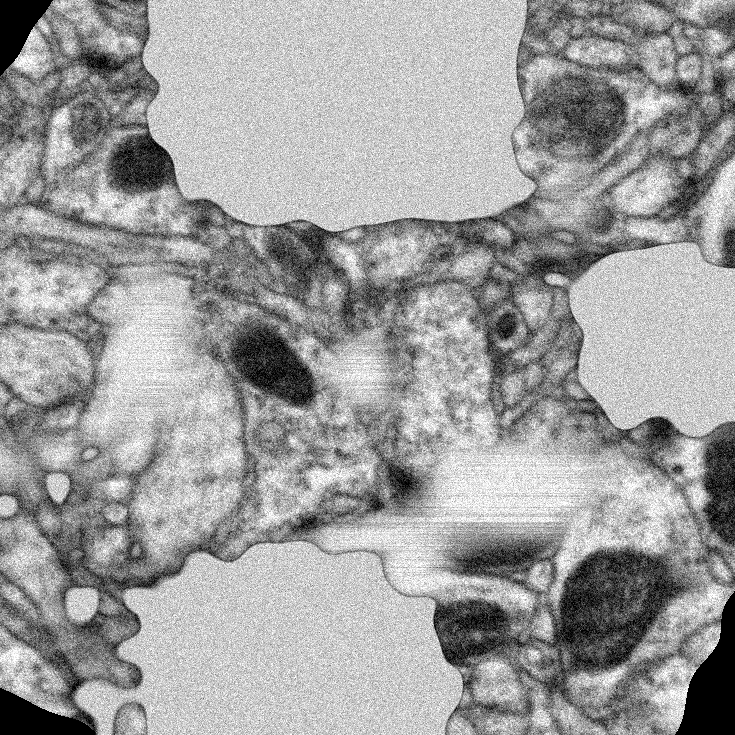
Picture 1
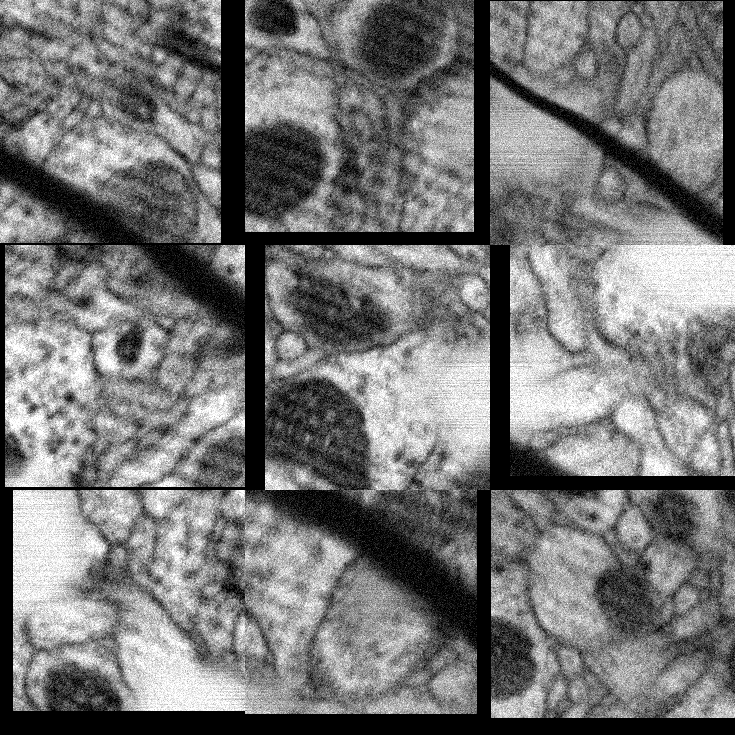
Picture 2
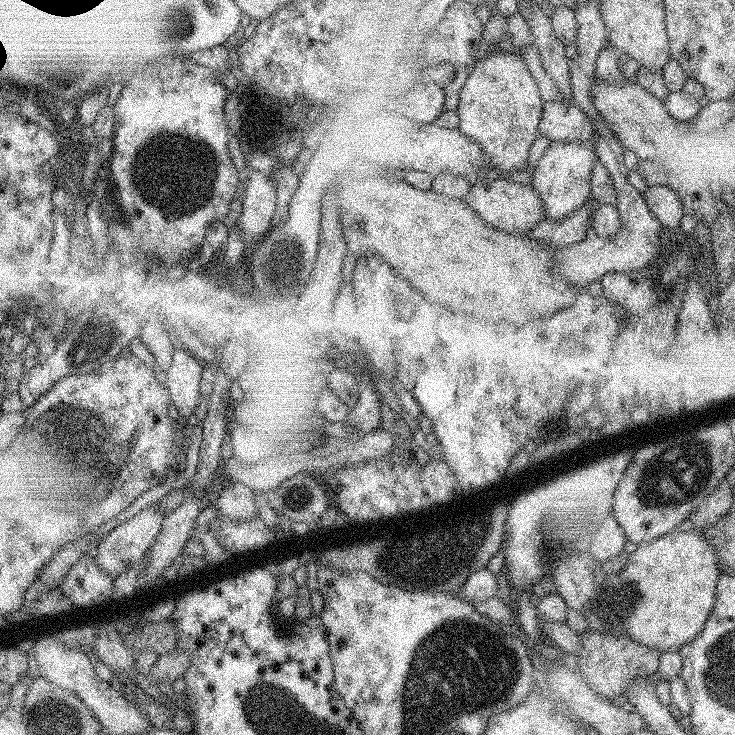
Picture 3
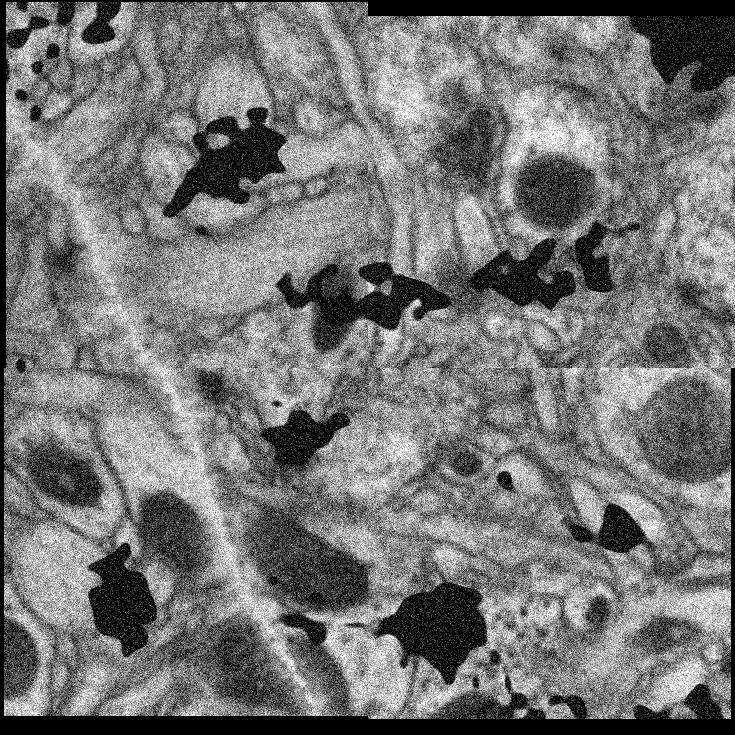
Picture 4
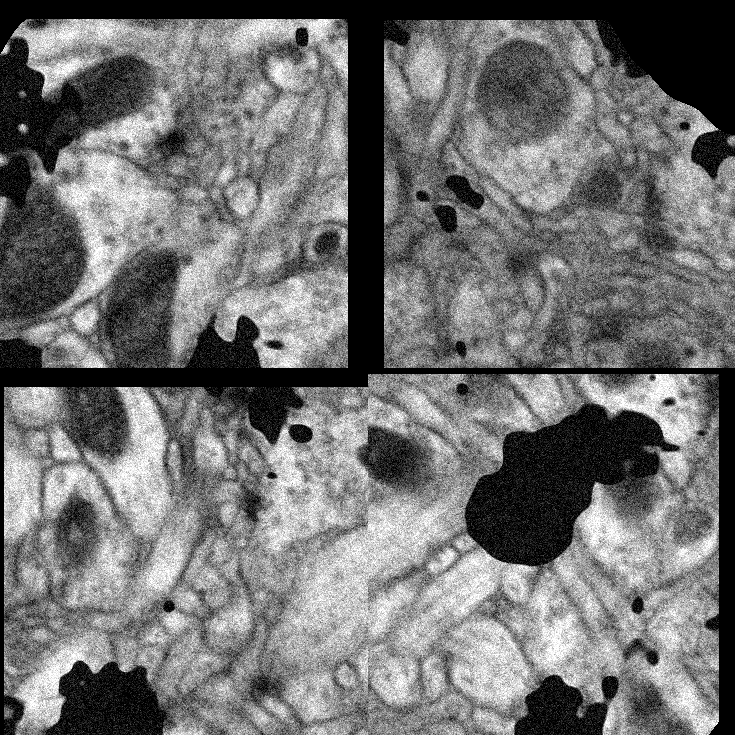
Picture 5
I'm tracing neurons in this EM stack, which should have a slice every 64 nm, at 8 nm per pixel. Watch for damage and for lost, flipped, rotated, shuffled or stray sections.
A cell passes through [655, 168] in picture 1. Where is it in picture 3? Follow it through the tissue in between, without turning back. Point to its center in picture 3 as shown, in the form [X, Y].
[125, 548]

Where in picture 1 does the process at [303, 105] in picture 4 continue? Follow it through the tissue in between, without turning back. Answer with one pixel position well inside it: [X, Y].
[114, 306]

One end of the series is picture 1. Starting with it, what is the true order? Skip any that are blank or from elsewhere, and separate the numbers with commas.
1, 5, 4, 3, 2

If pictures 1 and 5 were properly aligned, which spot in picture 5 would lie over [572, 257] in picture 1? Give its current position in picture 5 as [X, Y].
[398, 155]

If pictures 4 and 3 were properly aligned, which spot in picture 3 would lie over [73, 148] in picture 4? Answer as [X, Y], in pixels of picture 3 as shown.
[662, 148]

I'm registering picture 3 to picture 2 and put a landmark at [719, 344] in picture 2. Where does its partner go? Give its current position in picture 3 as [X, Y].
[253, 98]

